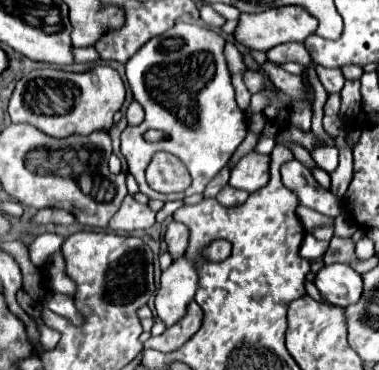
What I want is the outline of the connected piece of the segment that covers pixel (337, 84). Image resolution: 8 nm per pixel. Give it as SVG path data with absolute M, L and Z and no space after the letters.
M317 66L317 74L319 74L319 80L325 86L325 90L327 90L329 96L341 92L341 86L345 84L345 78L343 78L341 70L325 70L325 68Z

